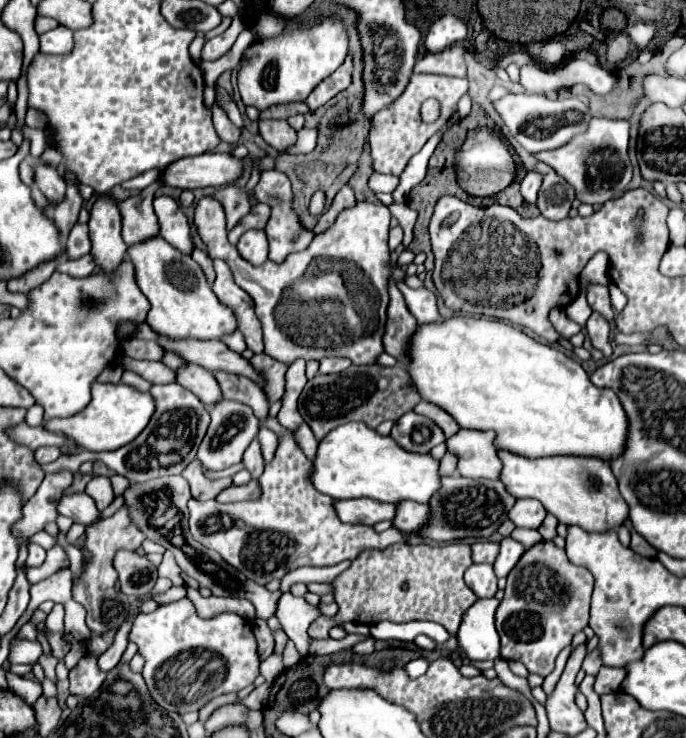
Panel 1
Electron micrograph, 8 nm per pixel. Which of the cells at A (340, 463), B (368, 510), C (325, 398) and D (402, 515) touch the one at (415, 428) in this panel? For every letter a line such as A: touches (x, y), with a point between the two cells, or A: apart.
A: touches (405, 448)
B: apart
C: touches (403, 414)
D: apart

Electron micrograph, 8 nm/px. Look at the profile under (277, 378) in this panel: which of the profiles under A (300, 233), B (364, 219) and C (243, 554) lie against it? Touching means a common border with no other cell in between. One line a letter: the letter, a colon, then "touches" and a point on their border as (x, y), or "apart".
A: apart
B: touches (275, 358)
C: touches (266, 397)

